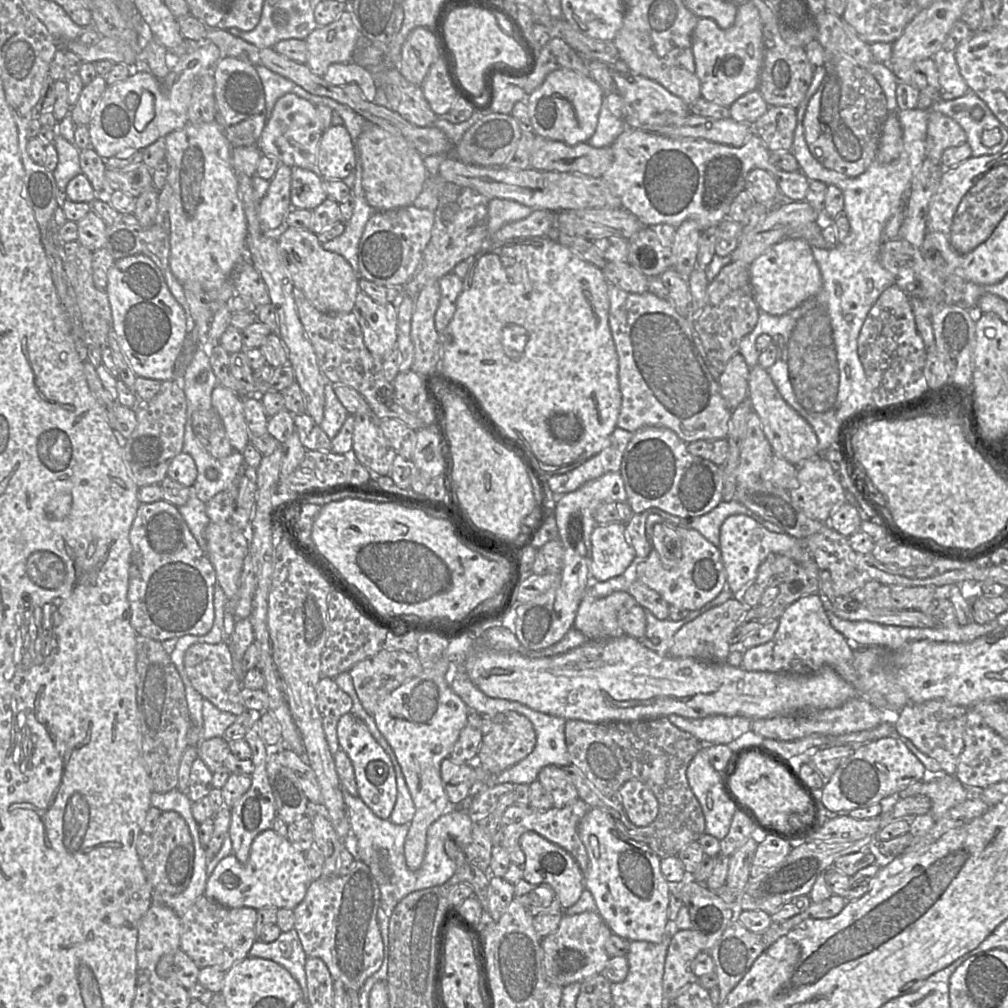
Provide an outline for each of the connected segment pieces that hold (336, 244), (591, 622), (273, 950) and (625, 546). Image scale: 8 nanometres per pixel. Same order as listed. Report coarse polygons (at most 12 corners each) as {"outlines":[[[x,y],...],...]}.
{"outlines":[[[358,157],[351,194],[355,206],[345,231],[322,244],[343,256],[358,274],[358,246],[376,210],[367,202]],[[586,591],[573,628],[588,641],[619,638],[617,617],[636,604],[627,592]],[[294,929],[256,941],[248,956],[284,967],[307,1000],[308,957]],[[625,524],[591,534],[591,581],[620,576],[635,561]]]}

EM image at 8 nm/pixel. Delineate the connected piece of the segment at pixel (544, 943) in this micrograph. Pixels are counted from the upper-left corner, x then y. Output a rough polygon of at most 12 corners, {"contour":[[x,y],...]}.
{"contour":[[597,912],[562,916],[541,940],[544,978],[601,974],[612,934]]}

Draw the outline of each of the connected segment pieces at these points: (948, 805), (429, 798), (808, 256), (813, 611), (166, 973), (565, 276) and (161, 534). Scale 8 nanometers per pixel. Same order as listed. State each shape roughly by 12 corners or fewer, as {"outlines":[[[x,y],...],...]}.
{"outlines":[[[952,774],[922,786],[931,808],[922,811],[940,819],[967,800],[973,791]],[[424,669],[372,714],[415,806],[406,865],[454,807],[440,769],[470,711]],[[781,240],[751,263],[760,312],[790,312],[822,288],[812,246]],[[819,593],[801,597],[741,668],[808,675],[856,687],[855,645]],[[180,948],[163,956],[159,976],[187,990],[200,970]],[[472,256],[440,369],[545,478],[617,428],[602,269]],[[140,503],[129,530],[137,635],[208,633],[216,571],[179,508]]]}

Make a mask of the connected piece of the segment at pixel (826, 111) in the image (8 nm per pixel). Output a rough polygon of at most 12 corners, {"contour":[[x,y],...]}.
{"contour":[[824,50],[804,111],[822,166],[857,177],[891,112],[867,68]]}

